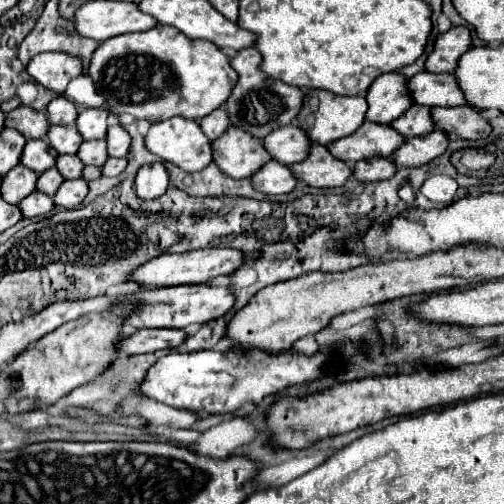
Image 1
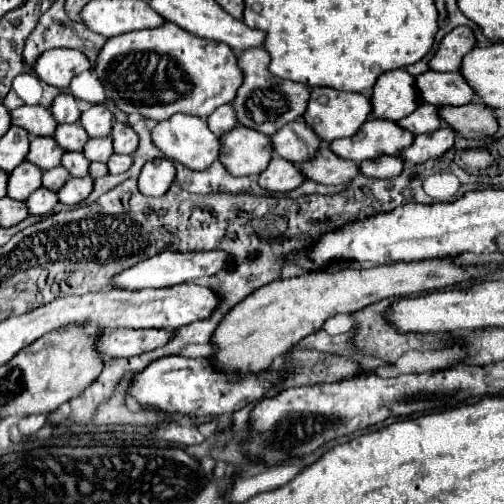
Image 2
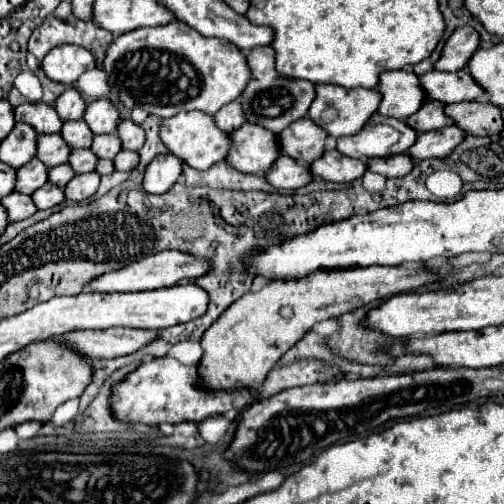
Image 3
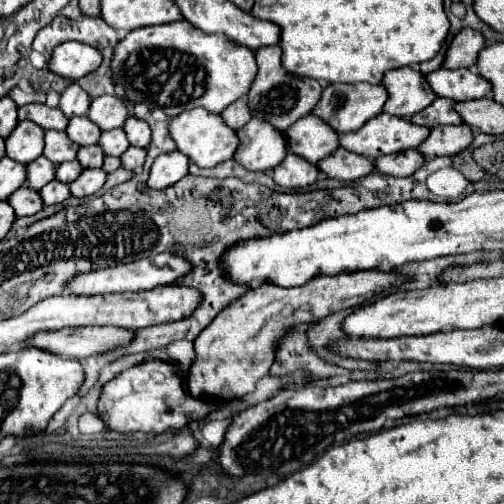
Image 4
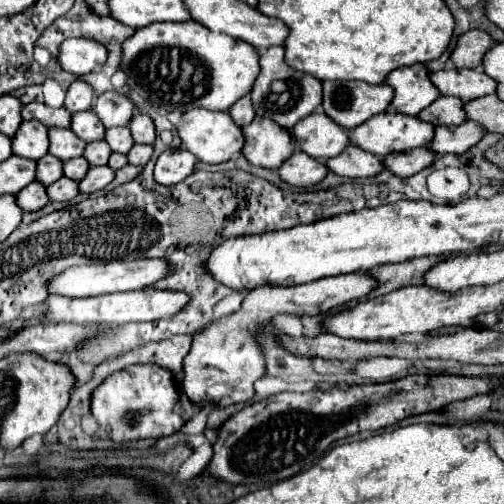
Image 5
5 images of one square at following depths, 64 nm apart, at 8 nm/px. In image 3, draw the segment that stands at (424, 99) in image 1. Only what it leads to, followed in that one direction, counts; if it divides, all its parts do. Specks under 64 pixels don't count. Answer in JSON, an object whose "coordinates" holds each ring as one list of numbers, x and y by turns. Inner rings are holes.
{"coordinates":[[432,70,422,74,420,82,428,98,440,100,444,104,478,100,484,94,480,84,476,84,476,80,470,76,468,70,456,70,456,72]]}

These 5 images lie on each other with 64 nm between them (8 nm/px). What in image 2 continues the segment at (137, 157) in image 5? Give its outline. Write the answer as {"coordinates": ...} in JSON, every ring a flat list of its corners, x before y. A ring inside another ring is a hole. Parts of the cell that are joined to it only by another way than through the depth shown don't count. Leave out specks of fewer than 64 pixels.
{"coordinates":[[114,154,112,160,108,160,108,170,110,174,120,174,126,172,132,166,132,156,130,154]]}

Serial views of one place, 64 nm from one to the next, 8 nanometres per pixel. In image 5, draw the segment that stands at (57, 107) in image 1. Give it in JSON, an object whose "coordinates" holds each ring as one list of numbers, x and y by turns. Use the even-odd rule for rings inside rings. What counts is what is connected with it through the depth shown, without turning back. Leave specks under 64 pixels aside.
{"coordinates":[[76,78,68,92,66,92,66,100,64,100,64,108,68,108,72,114,80,112,80,110,90,110,94,102,94,90,88,82]]}

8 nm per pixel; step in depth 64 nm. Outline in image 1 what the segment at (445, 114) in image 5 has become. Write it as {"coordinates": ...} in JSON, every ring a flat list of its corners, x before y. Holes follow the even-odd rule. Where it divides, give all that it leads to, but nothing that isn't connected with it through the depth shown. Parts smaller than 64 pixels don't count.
{"coordinates":[[412,104,412,108,404,116,394,120,392,126,400,134,404,134,406,138,424,136,424,134,430,134,434,130,430,108,420,108,420,104]]}

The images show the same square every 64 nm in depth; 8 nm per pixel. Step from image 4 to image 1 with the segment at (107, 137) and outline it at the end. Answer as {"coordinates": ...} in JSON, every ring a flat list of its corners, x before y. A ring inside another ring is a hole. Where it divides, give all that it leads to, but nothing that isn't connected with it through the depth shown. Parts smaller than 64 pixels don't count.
{"coordinates":[[90,140,84,142,78,150,80,160,84,160,84,164,94,164,94,166,102,166,108,160,108,150,106,150,106,140]]}

